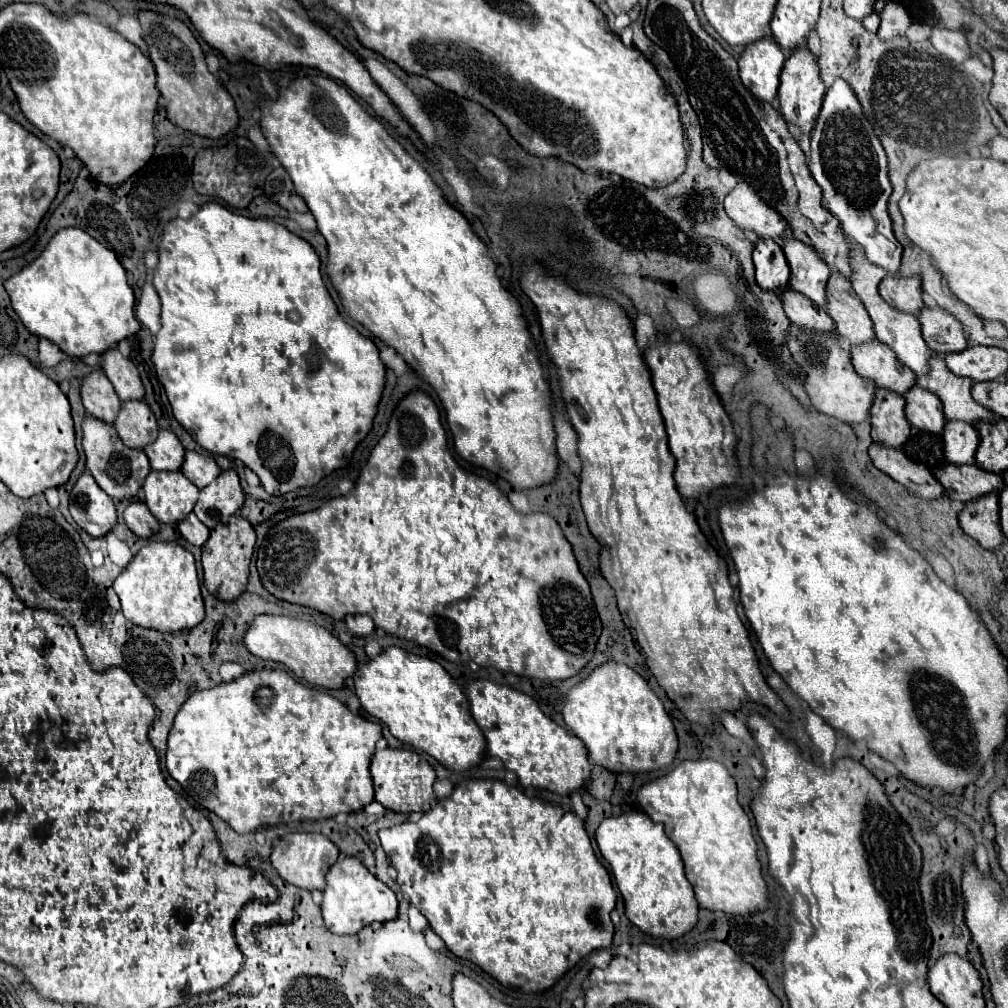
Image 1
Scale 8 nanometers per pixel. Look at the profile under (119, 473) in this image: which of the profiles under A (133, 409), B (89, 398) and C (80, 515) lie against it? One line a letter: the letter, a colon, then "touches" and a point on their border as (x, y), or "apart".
A: touches (123, 441)
B: touches (99, 418)
C: touches (100, 486)

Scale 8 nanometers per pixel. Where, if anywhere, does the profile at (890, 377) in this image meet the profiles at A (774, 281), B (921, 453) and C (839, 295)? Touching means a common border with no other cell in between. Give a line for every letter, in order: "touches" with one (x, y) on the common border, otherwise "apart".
A: apart
B: apart
C: touches (863, 343)

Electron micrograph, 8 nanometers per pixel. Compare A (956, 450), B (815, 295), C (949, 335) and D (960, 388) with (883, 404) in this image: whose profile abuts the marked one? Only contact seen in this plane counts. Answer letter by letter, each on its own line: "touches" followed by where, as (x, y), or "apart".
A: apart
B: apart
C: apart
D: apart

